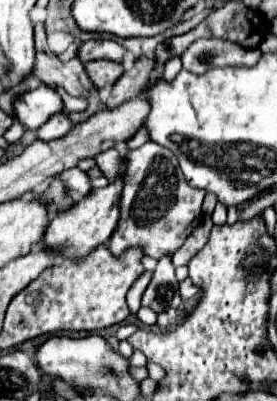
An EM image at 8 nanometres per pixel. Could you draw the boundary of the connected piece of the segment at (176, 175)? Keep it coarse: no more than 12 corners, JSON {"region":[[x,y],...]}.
{"region":[[146,142],[126,154],[114,256],[160,260],[200,224],[206,192]]}

